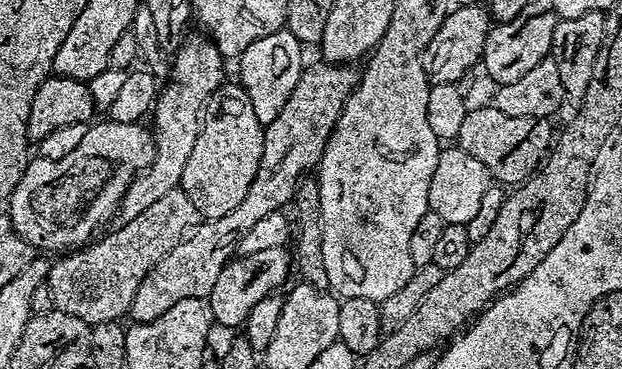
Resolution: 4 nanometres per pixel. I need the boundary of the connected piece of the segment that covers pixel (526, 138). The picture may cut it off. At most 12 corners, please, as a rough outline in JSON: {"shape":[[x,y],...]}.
{"shape":[[467,109],[456,144],[517,188],[552,149],[544,118]]}

